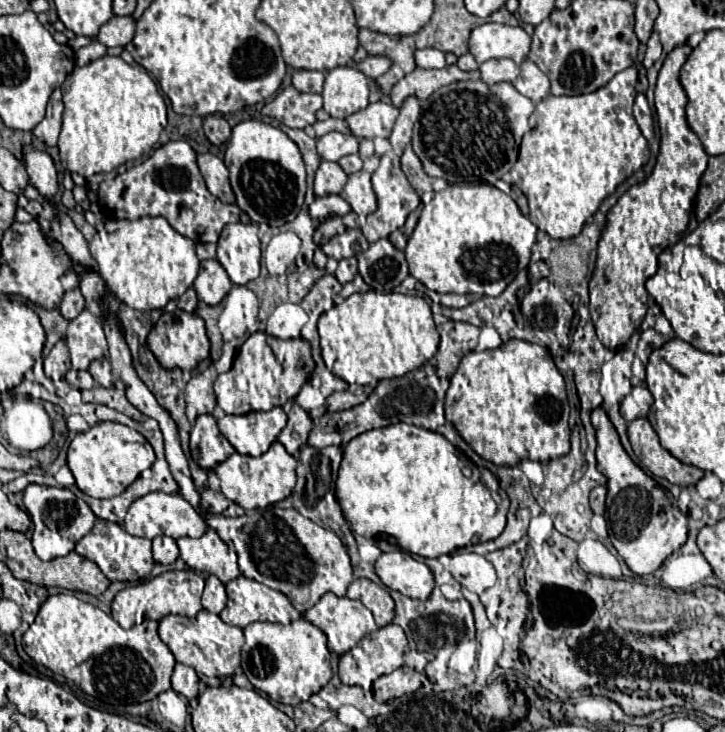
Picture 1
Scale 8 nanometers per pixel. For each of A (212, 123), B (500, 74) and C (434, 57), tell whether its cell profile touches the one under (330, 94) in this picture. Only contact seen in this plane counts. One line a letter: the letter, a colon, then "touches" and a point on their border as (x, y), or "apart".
A: apart
B: apart
C: apart

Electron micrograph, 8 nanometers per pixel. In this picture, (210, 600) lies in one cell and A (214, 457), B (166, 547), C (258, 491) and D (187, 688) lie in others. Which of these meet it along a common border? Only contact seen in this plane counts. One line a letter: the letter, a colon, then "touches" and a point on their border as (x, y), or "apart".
A: apart
B: apart
C: apart
D: apart

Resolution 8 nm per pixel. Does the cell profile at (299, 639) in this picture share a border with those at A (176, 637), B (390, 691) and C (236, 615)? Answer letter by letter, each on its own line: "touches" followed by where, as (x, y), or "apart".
A: touches (241, 648)
B: apart
C: touches (273, 622)

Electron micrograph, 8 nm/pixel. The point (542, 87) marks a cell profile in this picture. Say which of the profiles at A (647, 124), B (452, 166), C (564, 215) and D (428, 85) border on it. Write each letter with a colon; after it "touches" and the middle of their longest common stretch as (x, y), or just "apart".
A: apart
B: touches (523, 94)
C: touches (543, 98)
D: apart

